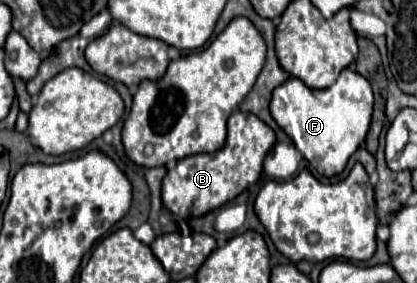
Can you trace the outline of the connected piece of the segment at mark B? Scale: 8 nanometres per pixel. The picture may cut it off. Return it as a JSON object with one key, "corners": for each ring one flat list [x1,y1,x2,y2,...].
{"corners":[[234,112,228,118,226,146,214,154,194,154,176,162,162,180,162,204,178,218,200,218,234,200,260,178,262,160,276,144,274,130,250,112]]}

